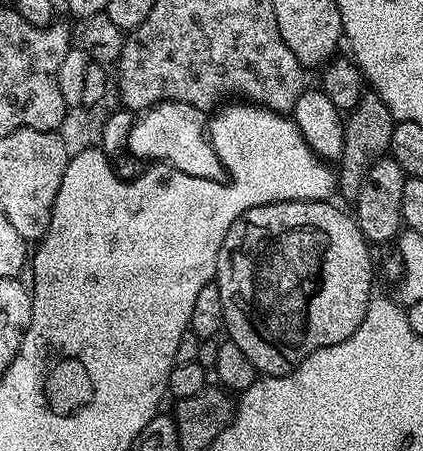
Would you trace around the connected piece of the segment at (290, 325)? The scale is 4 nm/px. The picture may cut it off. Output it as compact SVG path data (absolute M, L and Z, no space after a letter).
M323 200L320 202L277 202L276 204L264 204L252 208L248 212L244 212L236 220L236 224L232 224L232 228L228 228L228 236L224 236L224 244L220 248L220 256L218 257L218 273L216 281L218 283L218 291L220 292L220 301L224 304L224 320L226 321L224 330L228 335L229 341L236 344L236 348L240 348L240 352L244 352L244 356L248 356L248 360L252 360L252 364L257 368L259 375L278 378L281 374L290 374L296 367L308 356L312 356L312 352L316 352L320 348L328 348L332 344L340 344L340 340L348 340L348 336L352 336L352 332L356 332L356 328L360 328L360 320L364 320L364 312L368 308L368 304L372 301L370 289L374 286L374 270L376 274L376 262L370 259L371 243L367 242L366 237L360 232L357 222L349 213L346 214L338 206L333 206L333 201Z

